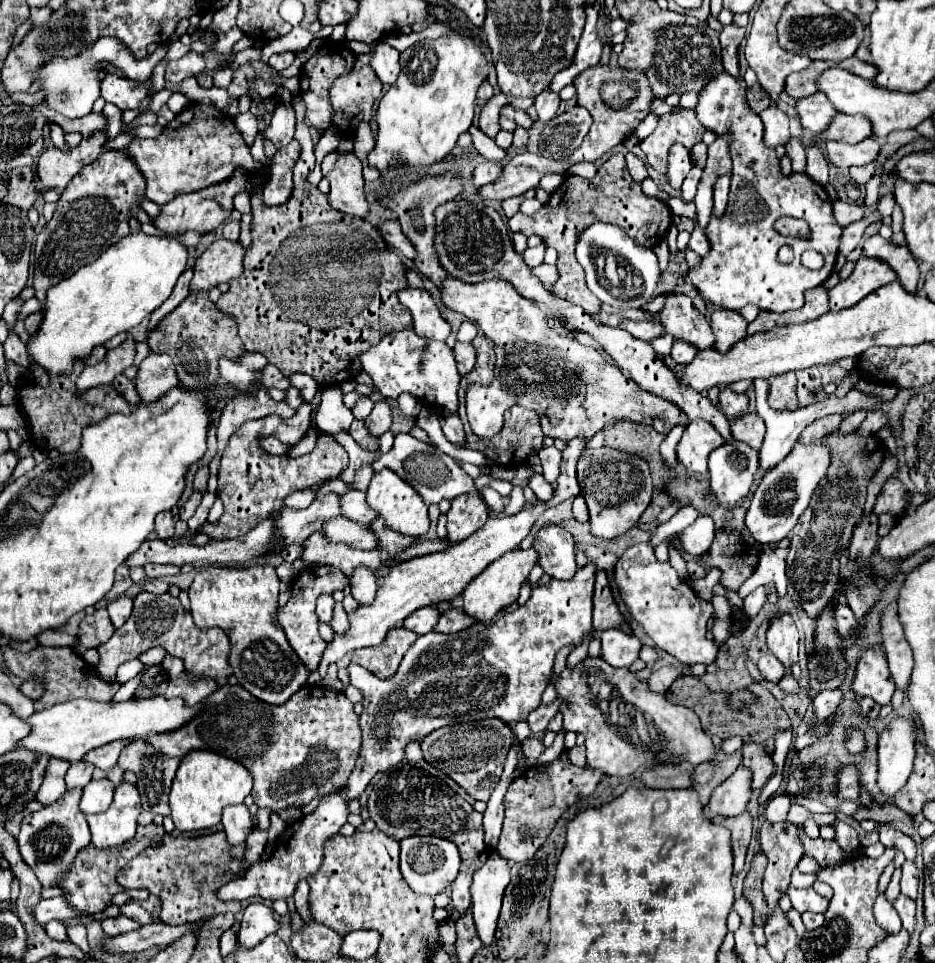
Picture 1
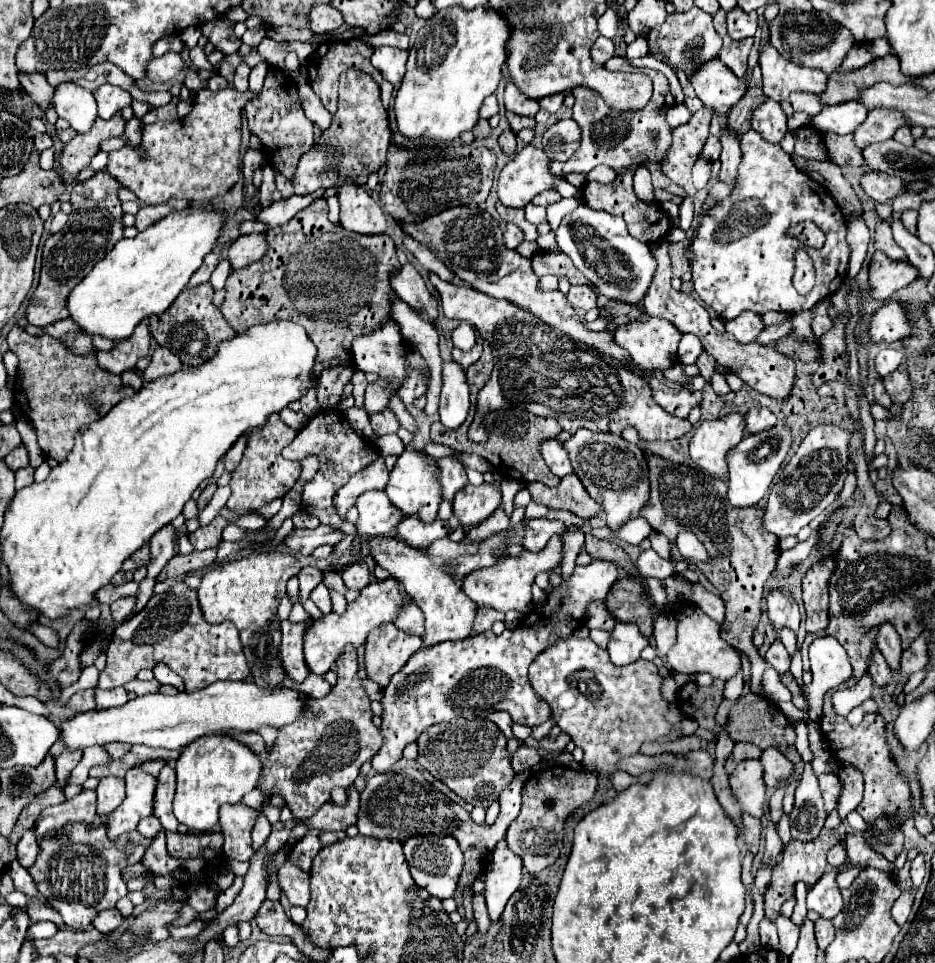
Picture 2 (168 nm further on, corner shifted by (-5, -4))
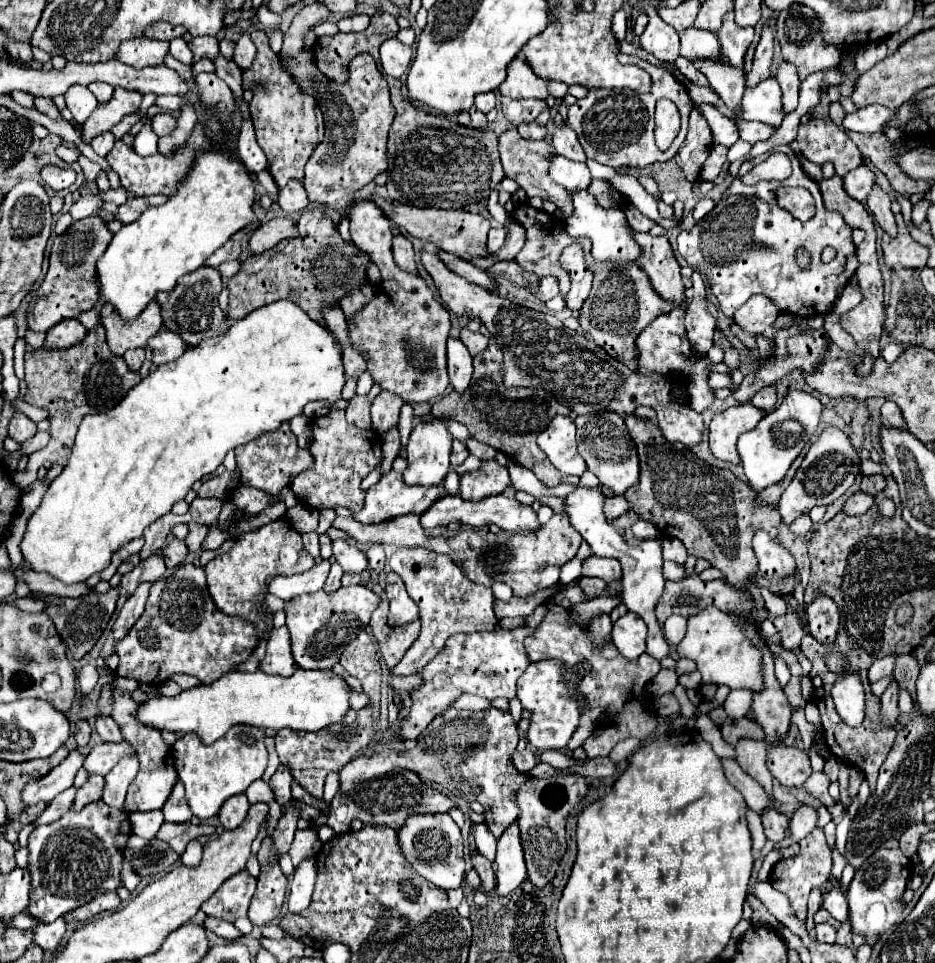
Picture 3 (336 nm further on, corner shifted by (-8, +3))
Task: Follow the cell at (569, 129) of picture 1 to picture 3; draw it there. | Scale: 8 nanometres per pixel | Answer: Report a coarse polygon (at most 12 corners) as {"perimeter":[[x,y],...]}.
{"perimeter":[[553,119],[553,149],[571,161],[585,161],[577,133]]}

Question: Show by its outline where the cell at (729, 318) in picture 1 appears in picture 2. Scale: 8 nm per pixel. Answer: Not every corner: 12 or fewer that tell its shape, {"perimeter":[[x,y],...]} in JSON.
{"perimeter":[[742,312],[726,322],[726,332],[742,344],[754,342],[762,330],[762,316]]}

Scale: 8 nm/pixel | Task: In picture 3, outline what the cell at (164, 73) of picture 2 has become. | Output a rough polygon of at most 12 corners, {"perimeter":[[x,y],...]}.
{"perimeter":[[129,39],[117,61],[135,69],[165,63],[169,41]]}

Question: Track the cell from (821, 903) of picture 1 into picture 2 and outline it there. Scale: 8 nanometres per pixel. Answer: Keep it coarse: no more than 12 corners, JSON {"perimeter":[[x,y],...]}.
{"perimeter":[[838,868],[828,870],[806,896],[808,910],[828,920],[844,906],[836,884]]}

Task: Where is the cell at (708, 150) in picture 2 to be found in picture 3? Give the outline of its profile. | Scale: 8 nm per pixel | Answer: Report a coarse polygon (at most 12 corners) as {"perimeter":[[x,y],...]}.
{"perimeter":[[699,105],[713,141],[731,147],[739,139],[729,117],[713,105]]}

